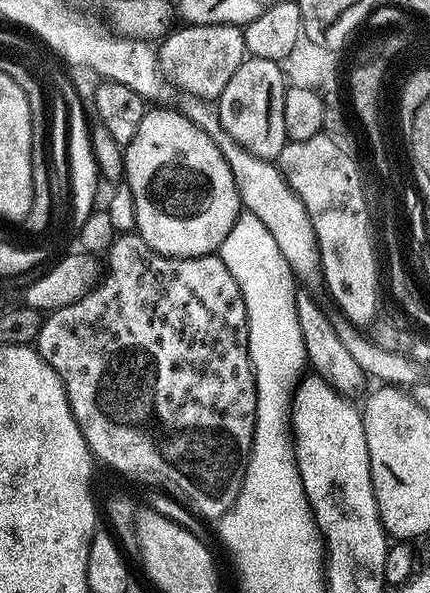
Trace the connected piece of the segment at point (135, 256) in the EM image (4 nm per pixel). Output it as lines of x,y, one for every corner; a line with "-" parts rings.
134,231
116,235
115,241
107,247
105,259
107,273
104,274
103,281
100,284
98,281
77,302
50,313
44,319
34,347
41,354
41,358
45,358
57,370
67,391
77,426
96,461
103,463
104,460
109,467
116,468
119,472
128,472
131,476
139,476
142,472
147,476
156,476
168,488
164,489
172,497
182,498
195,516
206,518
208,521
211,519
211,522
218,521
219,517
224,516
233,506
241,490
247,463
251,457
251,447
255,441
257,390
255,371
251,369
247,349
247,311
241,290
218,254
166,256
150,248

